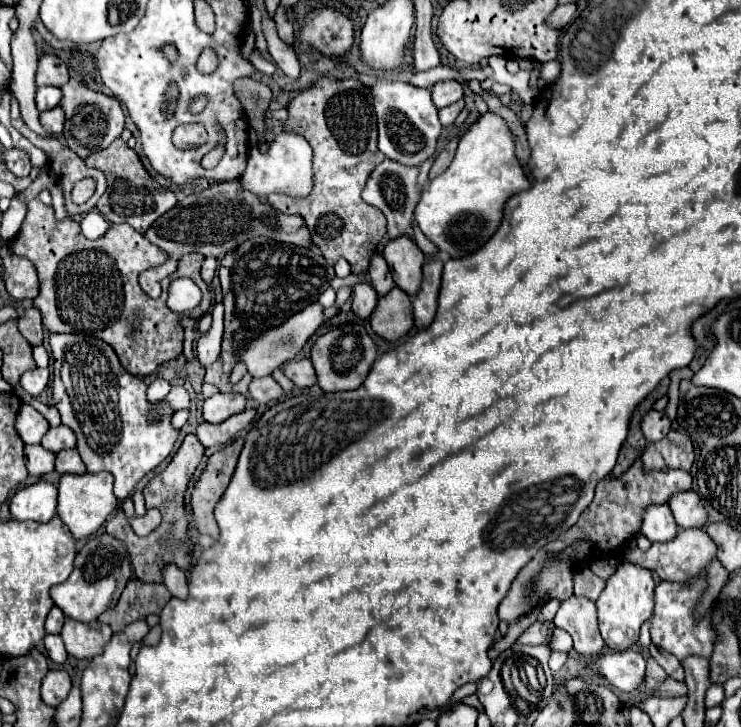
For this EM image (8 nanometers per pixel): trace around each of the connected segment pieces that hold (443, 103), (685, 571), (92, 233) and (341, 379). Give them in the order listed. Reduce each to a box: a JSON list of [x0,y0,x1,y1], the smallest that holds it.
[[431,81,463,109],[625,529,717,583],[81,211,109,239],[311,323,377,393]]

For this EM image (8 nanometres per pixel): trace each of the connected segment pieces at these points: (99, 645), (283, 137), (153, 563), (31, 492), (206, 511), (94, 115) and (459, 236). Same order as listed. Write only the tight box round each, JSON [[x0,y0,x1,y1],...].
[[61,619,111,659],[241,131,313,199],[105,435,203,583],[9,481,57,523],[191,437,245,539],[41,79,123,159],[415,111,529,259]]

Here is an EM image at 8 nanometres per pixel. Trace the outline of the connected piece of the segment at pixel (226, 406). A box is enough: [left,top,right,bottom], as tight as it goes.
[203,393,245,423]

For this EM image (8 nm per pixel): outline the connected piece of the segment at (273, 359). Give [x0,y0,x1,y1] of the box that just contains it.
[237,303,329,377]

